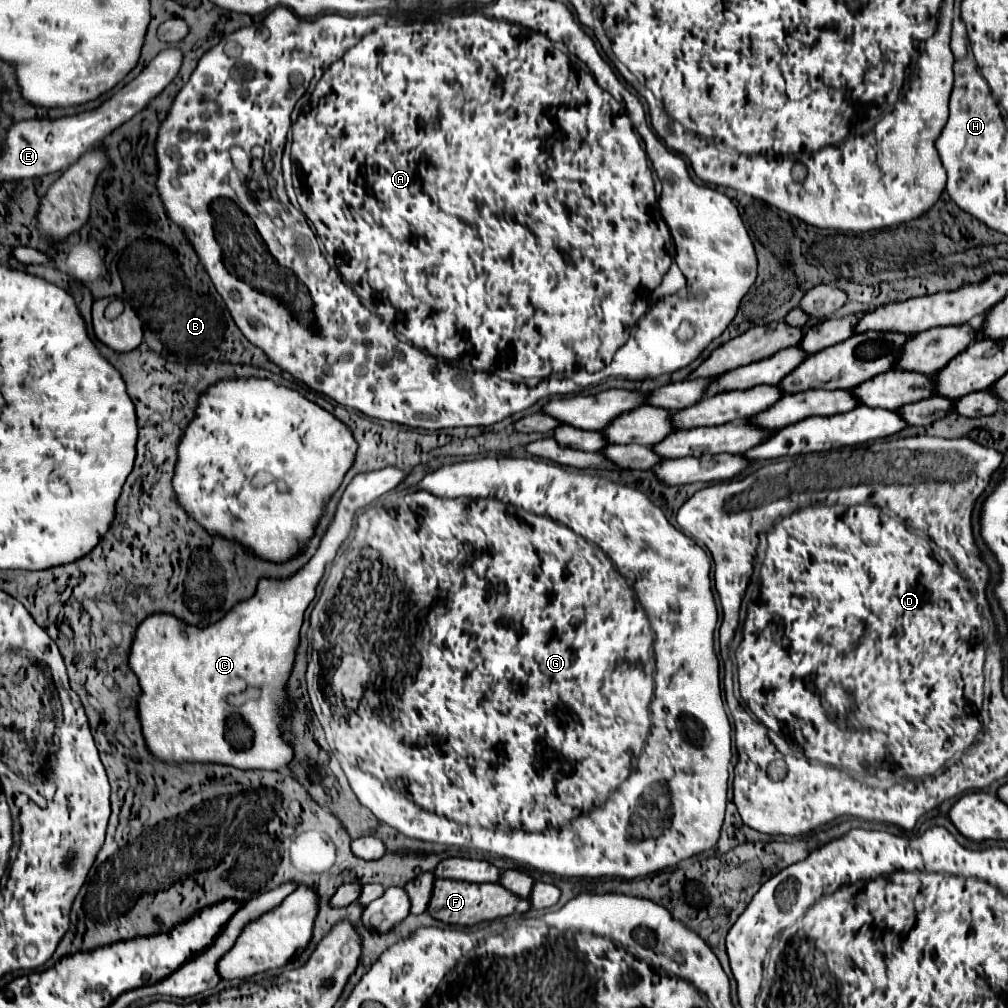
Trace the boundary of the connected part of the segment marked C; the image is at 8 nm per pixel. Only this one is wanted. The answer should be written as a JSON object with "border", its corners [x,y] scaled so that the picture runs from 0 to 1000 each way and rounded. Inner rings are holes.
{"border":[[[383,463],[383,465],[377,465],[377,467],[369,467],[369,469],[361,469],[361,471],[353,471],[349,475],[349,479],[343,483],[337,499],[335,499],[335,507],[333,507],[333,513],[329,517],[329,521],[325,523],[323,531],[319,533],[319,539],[317,539],[317,545],[313,547],[313,551],[306,557],[304,563],[300,563],[292,572],[284,574],[284,576],[266,576],[266,574],[260,574],[256,578],[256,584],[254,584],[254,590],[250,594],[244,594],[242,598],[236,598],[230,606],[226,606],[226,610],[222,610],[222,614],[218,614],[218,618],[212,618],[210,622],[204,622],[204,624],[194,624],[194,622],[183,622],[183,618],[179,618],[179,614],[171,612],[171,610],[149,610],[147,614],[143,614],[143,618],[139,620],[139,626],[135,626],[135,638],[131,640],[131,650],[129,650],[129,658],[131,658],[131,666],[137,670],[139,674],[139,682],[141,682],[141,691],[137,693],[137,705],[139,705],[139,715],[141,715],[141,727],[145,731],[145,737],[147,737],[147,743],[161,755],[165,757],[173,757],[173,755],[198,755],[198,757],[226,757],[230,761],[238,761],[238,763],[268,763],[268,765],[274,765],[274,763],[280,763],[284,759],[290,757],[292,753],[292,743],[288,739],[286,733],[282,733],[282,727],[284,727],[284,717],[292,713],[292,707],[294,707],[294,697],[290,695],[290,691],[286,689],[284,686],[284,680],[286,680],[286,670],[290,670],[290,664],[292,664],[292,656],[294,656],[294,646],[298,642],[298,624],[300,624],[300,618],[302,618],[302,606],[304,602],[308,600],[308,596],[312,594],[313,590],[313,582],[321,570],[321,563],[333,553],[337,541],[345,535],[345,529],[347,529],[347,521],[349,521],[349,515],[351,515],[351,509],[363,501],[367,501],[371,495],[375,495],[377,491],[393,485],[397,479],[403,477],[403,473],[407,471],[407,467],[401,467],[401,465],[395,465],[395,463]]]}

